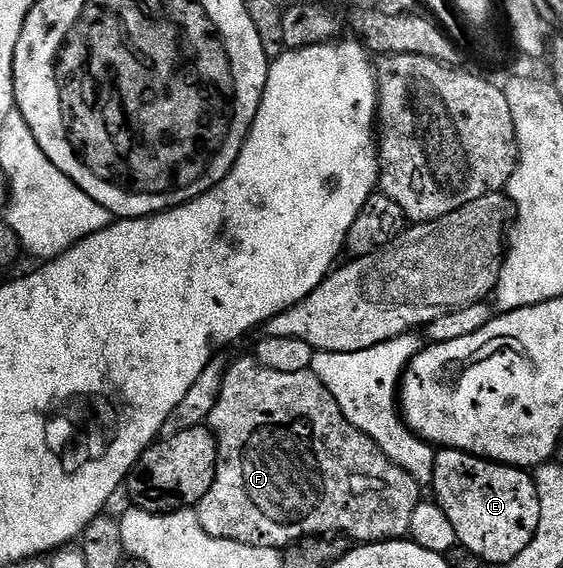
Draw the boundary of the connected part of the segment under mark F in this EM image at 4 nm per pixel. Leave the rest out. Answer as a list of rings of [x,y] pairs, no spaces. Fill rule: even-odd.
[[[252,355],[245,356],[234,364],[230,363],[225,369],[223,386],[219,390],[219,402],[215,402],[215,410],[211,410],[207,427],[217,437],[217,473],[211,490],[207,490],[207,494],[197,503],[195,511],[199,518],[199,526],[203,526],[203,530],[211,534],[211,538],[223,538],[240,544],[281,550],[304,536],[340,534],[350,541],[353,539],[353,542],[380,542],[408,537],[411,514],[415,514],[415,506],[423,502],[422,485],[417,484],[415,478],[407,474],[407,470],[391,462],[391,458],[387,458],[387,454],[379,450],[379,446],[372,438],[355,426],[351,426],[351,422],[347,422],[343,410],[339,410],[339,402],[331,398],[331,390],[327,390],[327,386],[319,382],[313,371],[279,374],[279,370],[267,370],[267,366],[260,364]]]

